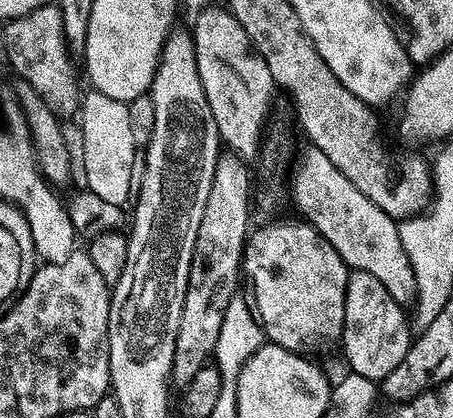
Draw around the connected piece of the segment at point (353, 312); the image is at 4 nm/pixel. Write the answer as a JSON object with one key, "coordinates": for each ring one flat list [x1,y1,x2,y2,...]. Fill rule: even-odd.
{"coordinates":[[361,270,354,271,348,277,341,343,343,354,351,365,350,373,365,376,376,384,382,383,383,378,389,376,401,360,405,360,405,352,409,352,413,341,411,330,413,326,408,311,386,291,381,280]]}

